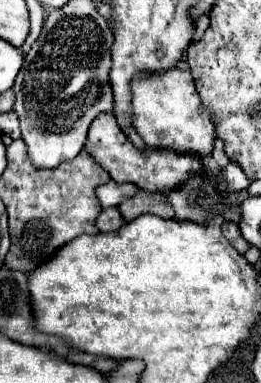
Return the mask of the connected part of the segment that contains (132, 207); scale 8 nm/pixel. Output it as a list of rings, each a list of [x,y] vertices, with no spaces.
[[[142,189],[134,197],[120,203],[118,209],[120,209],[120,213],[126,221],[132,221],[132,219],[136,219],[144,213],[152,213],[152,215],[158,215],[162,219],[174,217],[174,209],[170,207],[164,193],[148,193],[148,191],[142,191]]]

